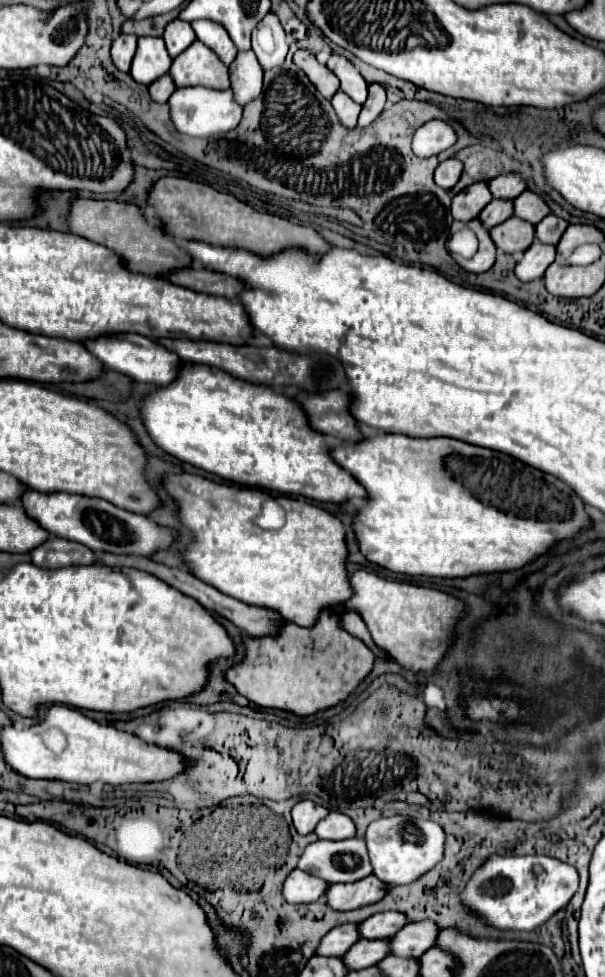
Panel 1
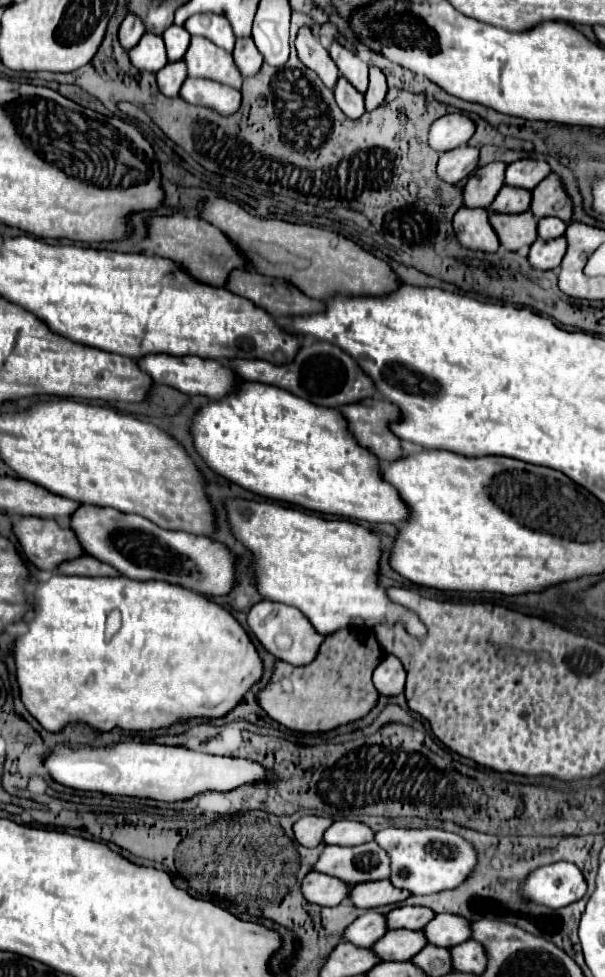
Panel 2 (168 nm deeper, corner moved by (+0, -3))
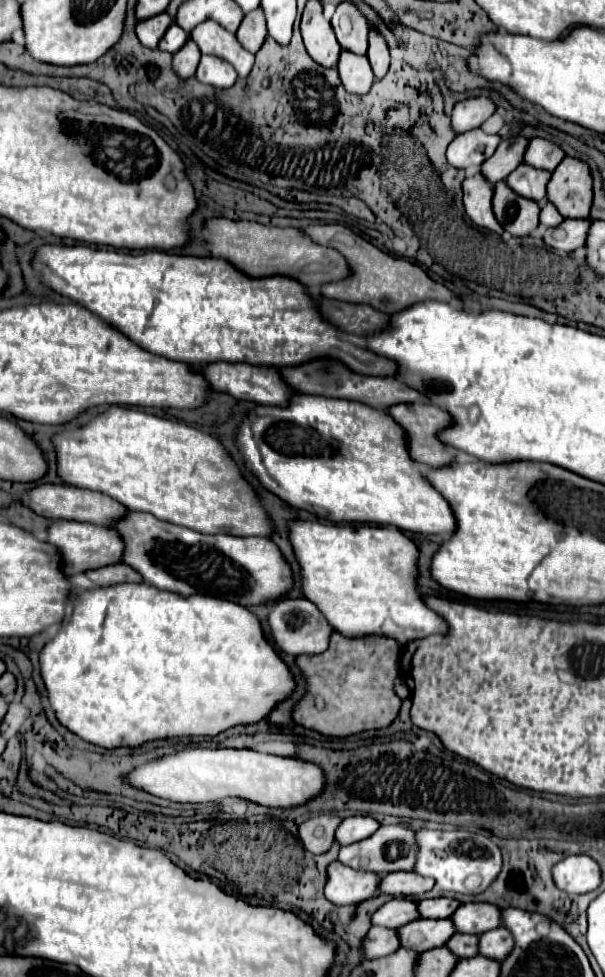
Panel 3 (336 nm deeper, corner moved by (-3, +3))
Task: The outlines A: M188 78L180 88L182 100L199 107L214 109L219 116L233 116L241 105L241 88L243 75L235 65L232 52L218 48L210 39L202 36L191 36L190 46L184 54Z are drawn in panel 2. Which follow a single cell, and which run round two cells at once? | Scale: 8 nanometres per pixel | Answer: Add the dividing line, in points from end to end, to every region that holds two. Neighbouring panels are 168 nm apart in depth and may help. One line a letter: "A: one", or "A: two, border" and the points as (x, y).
A: two, border (188, 77), (202, 76), (240, 90)

